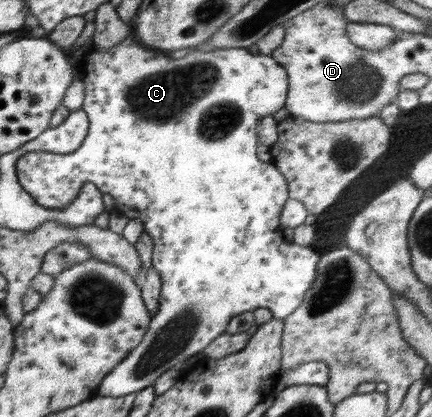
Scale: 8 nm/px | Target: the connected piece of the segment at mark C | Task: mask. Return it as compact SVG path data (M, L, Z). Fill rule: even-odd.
M134 33L114 45L114 48L100 52L95 47L80 62L83 69L82 83L84 101L82 109L87 114L89 131L81 147L73 153L58 154L45 150L30 151L21 155L16 163L17 179L21 187L35 198L39 206L45 208L65 208L69 206L85 183L94 183L102 194L109 194L115 201L115 211L130 220L138 219L142 222L144 232L153 239L151 255L151 268L156 269L161 277L160 306L152 315L147 333L143 340L128 353L119 365L116 365L99 384L98 394L105 397L121 397L135 395L138 391L153 386L155 380L177 363L188 363L192 357L202 357L205 347L215 341L227 327L232 317L241 312L254 309L267 308L272 311L273 317L284 320L302 304L305 294L313 285L316 278L316 267L319 254L310 246L290 245L283 237L280 227L280 215L287 203L287 180L279 173L272 160L263 162L257 158L255 149L258 147L257 123L264 117L273 115L285 107L289 93L289 76L287 70L272 55L251 54L247 48L214 49L211 53L189 53L185 59L169 59L159 51L146 47L137 41Z

